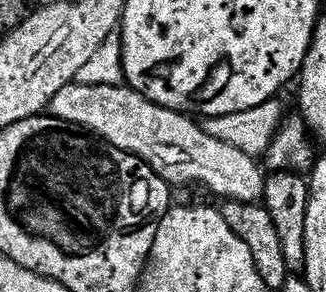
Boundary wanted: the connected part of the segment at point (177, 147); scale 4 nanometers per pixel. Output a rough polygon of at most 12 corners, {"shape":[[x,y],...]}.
{"shape":[[75,80],[53,117],[168,183],[262,202],[252,156],[125,84]]}

